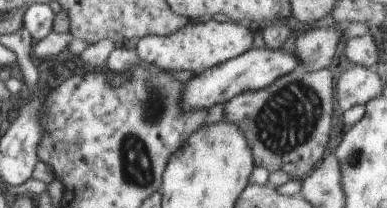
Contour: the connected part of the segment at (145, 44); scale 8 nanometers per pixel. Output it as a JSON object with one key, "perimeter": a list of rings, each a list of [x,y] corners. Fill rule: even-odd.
{"perimeter":[[[214,17],[207,23],[187,25],[169,36],[146,36],[137,45],[140,59],[165,71],[192,71],[201,74],[249,52],[253,47],[253,33],[230,20]]]}

